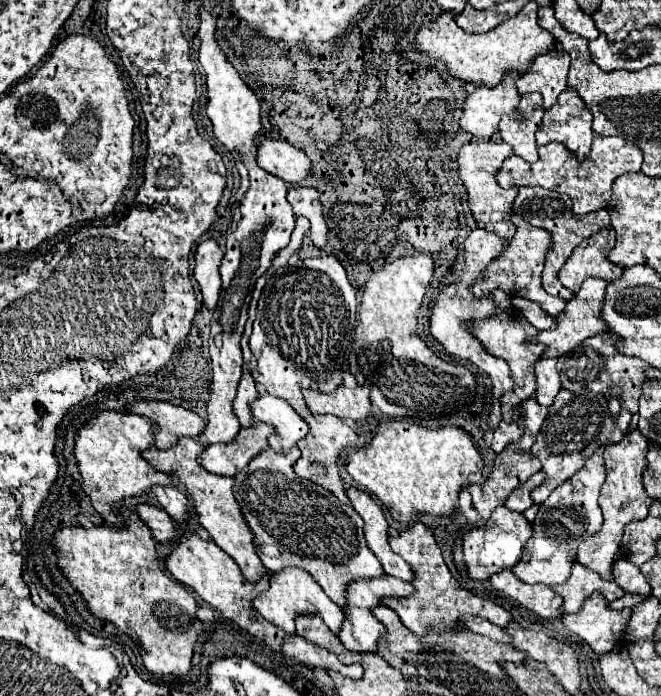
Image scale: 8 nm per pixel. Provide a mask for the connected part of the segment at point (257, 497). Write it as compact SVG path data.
M272 448L262 452L256 460L238 472L234 492L238 496L242 514L254 532L258 554L266 568L280 572L296 566L312 574L324 592L340 608L346 608L346 588L356 580L372 580L386 576L382 564L368 548L364 538L364 522L358 512L336 500L326 488L302 480L294 472L300 450L292 448L288 454L276 454Z

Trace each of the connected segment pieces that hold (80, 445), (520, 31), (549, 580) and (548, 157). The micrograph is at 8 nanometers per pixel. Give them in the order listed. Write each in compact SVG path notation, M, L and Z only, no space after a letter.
M102 412L94 420L86 422L76 438L76 460L78 460L78 470L82 474L82 488L90 496L92 506L102 514L102 518L116 526L122 528L122 520L114 514L108 512L112 504L132 498L132 496L142 496L148 494L150 490L158 496L158 502L162 508L176 520L176 522L186 522L190 518L190 506L186 494L176 490L172 484L170 474L162 474L154 470L144 458L142 452L154 446L154 436L160 428L142 416L136 414L120 414L120 412Z
M528 2L518 16L506 20L504 24L498 24L496 28L484 32L484 34L468 34L464 32L450 12L442 14L436 22L430 22L422 26L416 34L416 44L420 50L428 52L436 60L444 60L450 74L466 80L466 82L482 82L484 86L498 84L506 72L528 72L532 66L532 60L540 54L546 54L550 44L554 42L554 36L548 30L542 30L538 24L538 4Z
M598 448L594 456L586 462L586 466L576 472L566 484L558 486L550 498L540 504L538 516L532 522L534 536L526 542L526 548L522 552L520 562L512 568L514 576L528 584L548 584L556 586L562 584L572 570L572 564L576 560L576 550L582 540L588 536L594 536L602 528L602 510L598 506L598 494L606 480L604 470L604 448Z
M594 136L592 150L584 160L578 160L574 152L566 150L564 144L550 142L546 146L538 146L538 162L530 164L518 156L510 156L506 164L502 164L498 172L498 182L502 188L520 188L520 186L542 186L548 190L556 190L562 194L568 194L574 202L574 216L582 218L590 212L606 208L612 196L612 184L618 176L626 172L638 172L642 164L642 152L638 152L636 144L630 144L628 140L620 136Z

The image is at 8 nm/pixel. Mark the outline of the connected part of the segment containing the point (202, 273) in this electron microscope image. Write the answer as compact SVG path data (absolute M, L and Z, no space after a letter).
M204 240L196 248L196 266L194 266L194 278L200 284L200 292L204 298L204 304L208 310L214 310L218 306L222 280L218 274L218 266L224 258L224 252L220 250L216 240Z

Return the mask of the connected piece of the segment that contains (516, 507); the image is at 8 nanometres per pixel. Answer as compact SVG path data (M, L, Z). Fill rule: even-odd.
M524 486L516 488L516 490L510 494L510 498L506 500L506 508L514 510L514 512L524 512L524 510L530 508L532 504L534 504L534 500L532 500L530 494L526 494L526 488L524 488Z

